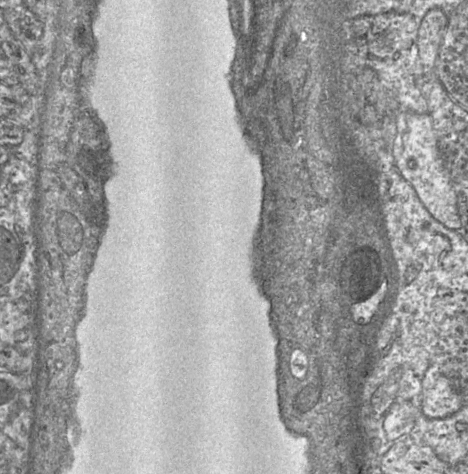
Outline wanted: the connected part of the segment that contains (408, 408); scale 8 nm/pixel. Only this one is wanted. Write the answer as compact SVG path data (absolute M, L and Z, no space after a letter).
M400 401L392 405L384 421L384 429L389 440L397 440L410 434L422 413L418 404L411 401Z

